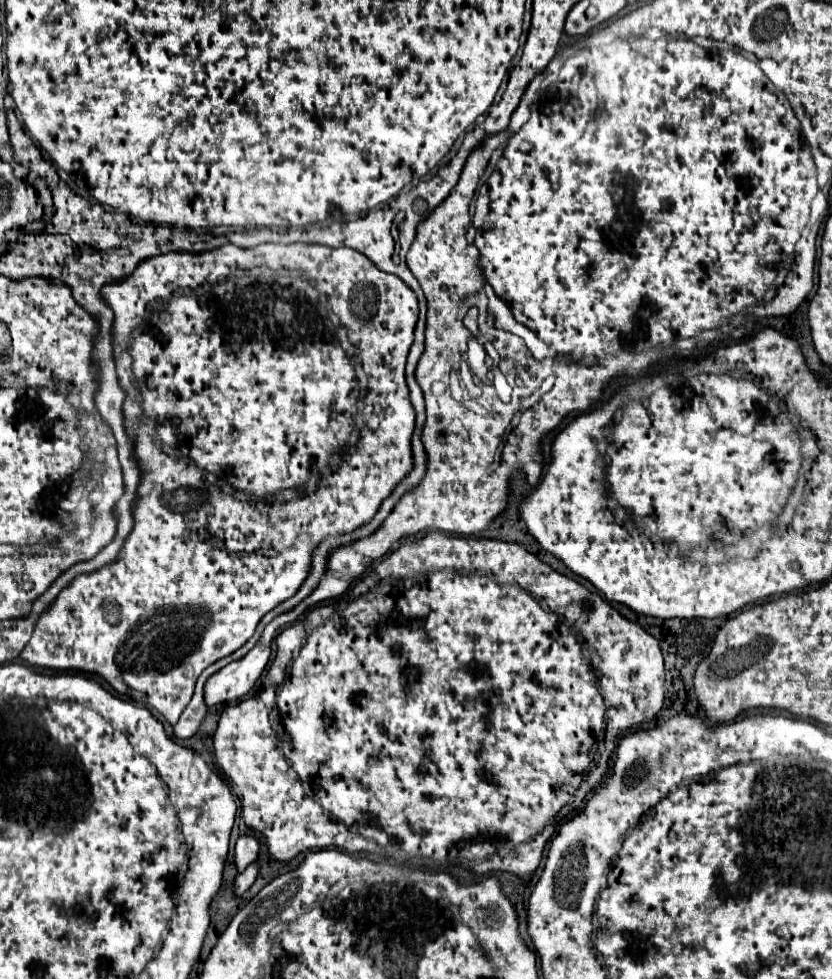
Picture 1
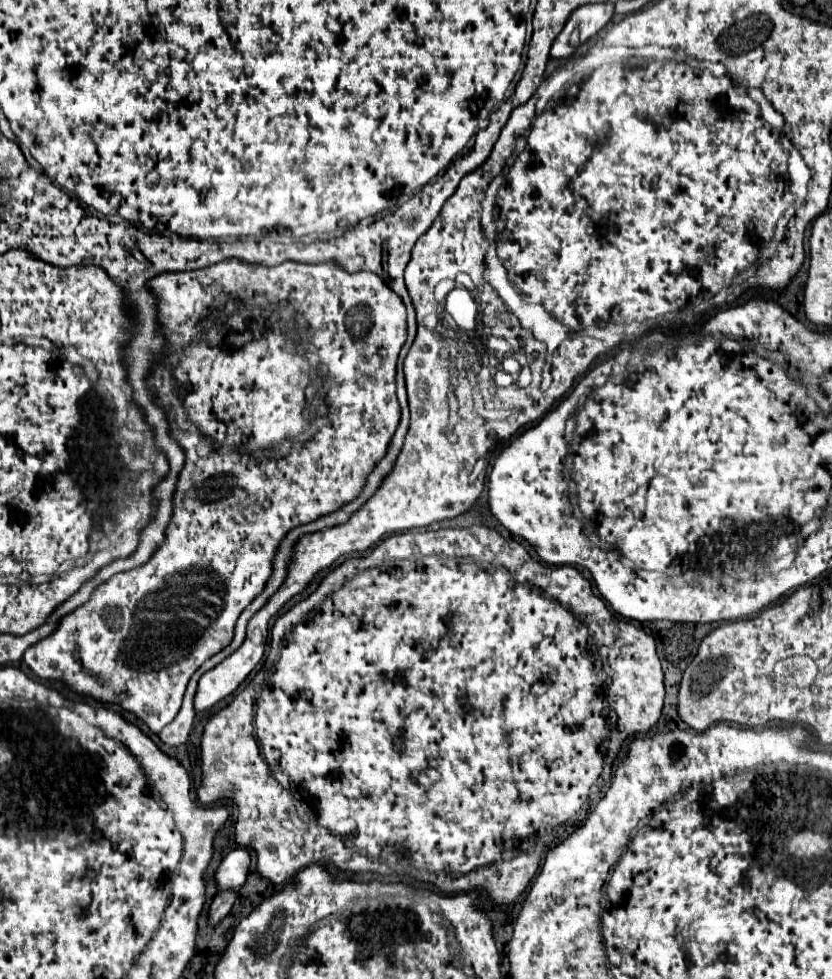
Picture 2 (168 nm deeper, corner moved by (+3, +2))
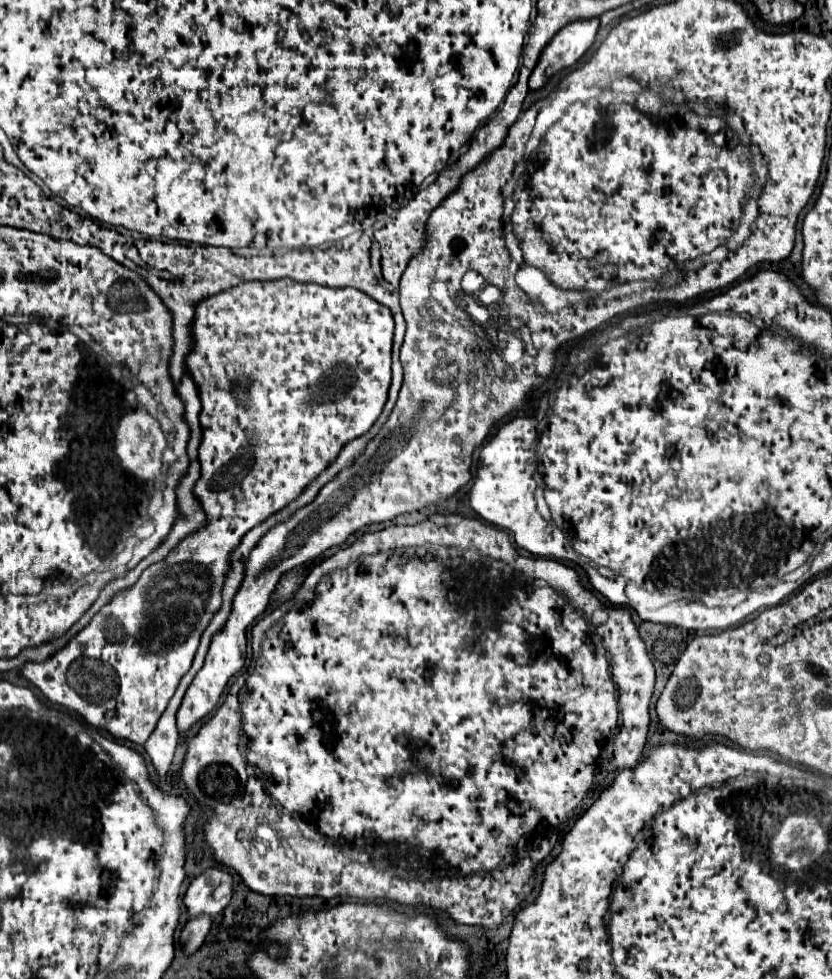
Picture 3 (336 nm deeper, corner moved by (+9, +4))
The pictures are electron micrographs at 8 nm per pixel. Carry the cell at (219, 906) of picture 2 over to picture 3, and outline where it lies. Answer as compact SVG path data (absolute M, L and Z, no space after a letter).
M205 913L195 919L189 919L181 931L181 945L185 953L197 951L203 945L203 939L209 933L209 929L211 929L211 917L207 917Z

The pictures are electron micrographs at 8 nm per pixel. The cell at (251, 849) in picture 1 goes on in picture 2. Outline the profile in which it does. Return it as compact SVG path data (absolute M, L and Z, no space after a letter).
M233 849L215 871L217 891L239 891L247 879L249 853L245 849Z

